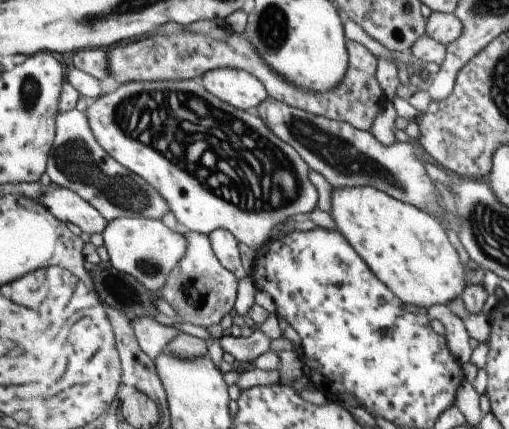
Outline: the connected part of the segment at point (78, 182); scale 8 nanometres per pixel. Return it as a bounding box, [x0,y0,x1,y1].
[47,109,170,222]

